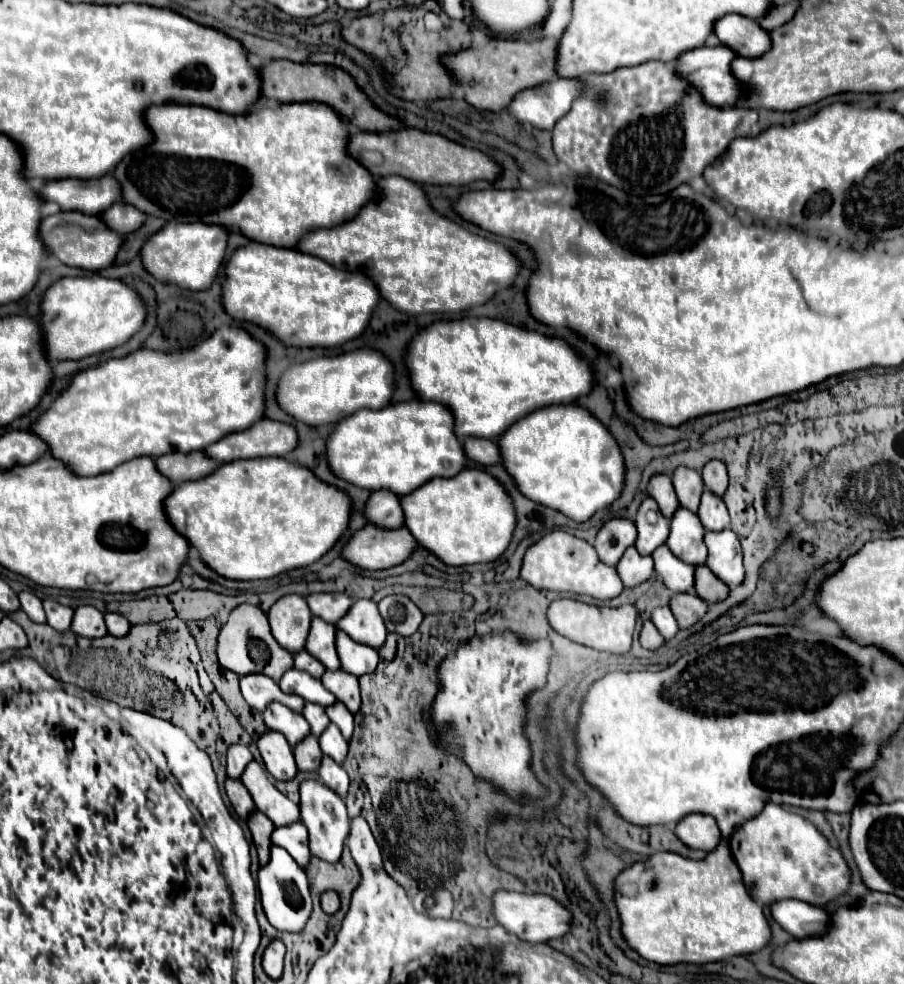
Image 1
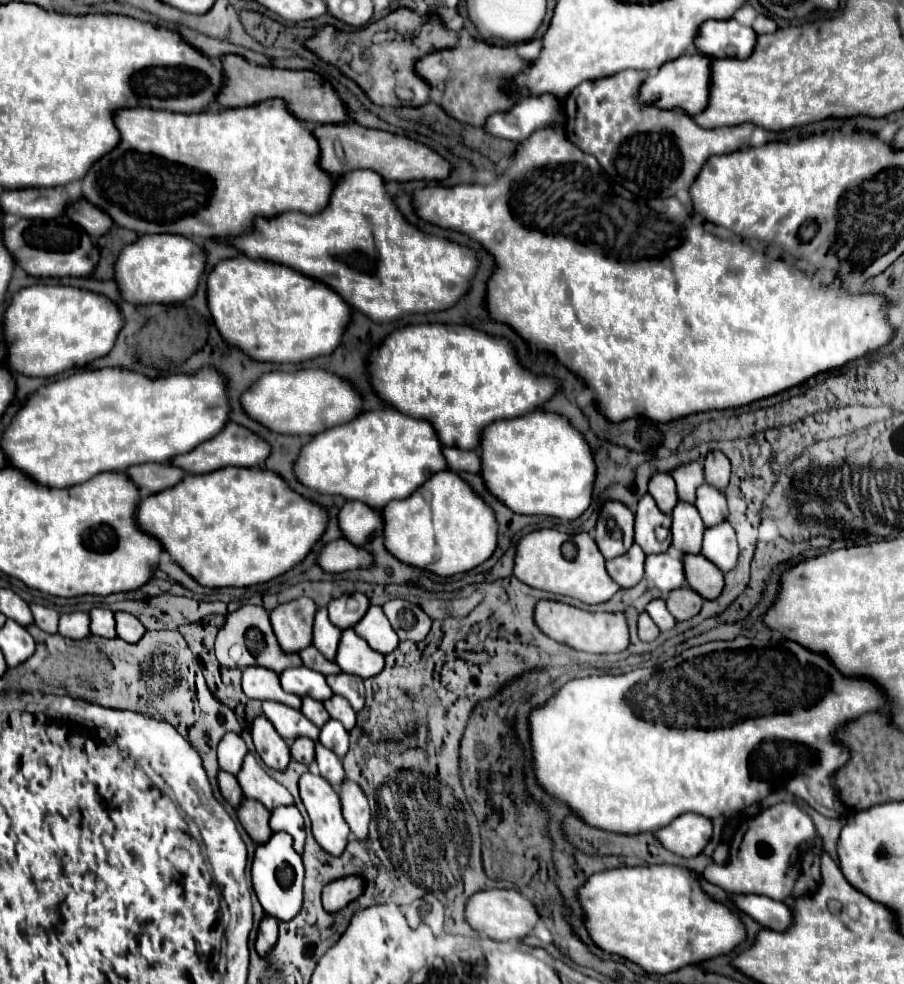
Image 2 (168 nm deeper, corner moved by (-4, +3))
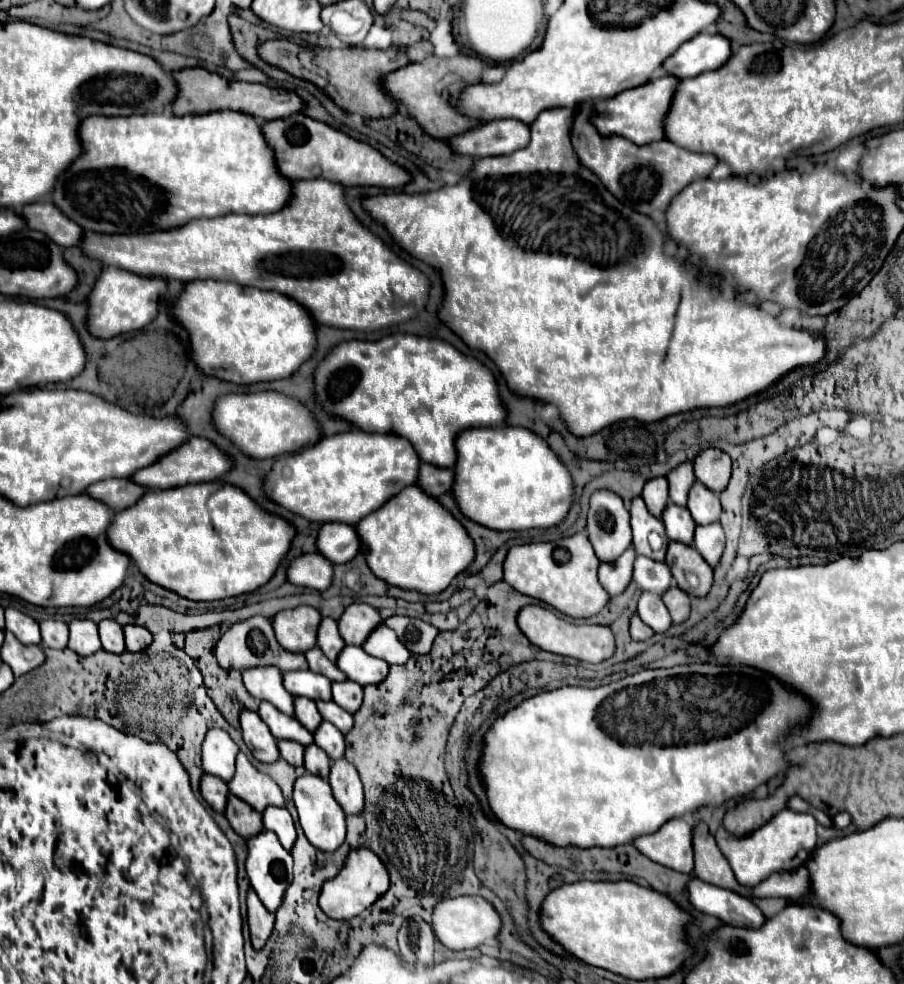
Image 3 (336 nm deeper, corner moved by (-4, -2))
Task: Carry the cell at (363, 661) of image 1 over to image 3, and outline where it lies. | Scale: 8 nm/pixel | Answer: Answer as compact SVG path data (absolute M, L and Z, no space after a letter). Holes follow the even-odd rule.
M346 645L340 651L336 665L346 673L348 679L360 683L362 687L370 685L370 683L380 683L388 675L386 661L374 659L374 657L366 655L362 647L354 647L354 645Z

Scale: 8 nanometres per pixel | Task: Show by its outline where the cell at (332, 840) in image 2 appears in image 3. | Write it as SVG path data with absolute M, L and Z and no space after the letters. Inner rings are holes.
M310 773L298 777L294 783L294 803L300 815L300 825L314 847L320 851L336 851L346 841L346 817L332 797L332 789L326 779Z

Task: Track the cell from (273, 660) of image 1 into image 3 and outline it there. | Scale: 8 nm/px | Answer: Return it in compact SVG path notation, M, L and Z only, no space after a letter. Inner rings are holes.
M250 617L246 621L234 623L218 641L216 645L216 657L222 669L250 669L250 667L280 667L280 671L292 671L292 669L308 669L308 663L302 653L290 653L282 649L274 637L272 623L266 617Z

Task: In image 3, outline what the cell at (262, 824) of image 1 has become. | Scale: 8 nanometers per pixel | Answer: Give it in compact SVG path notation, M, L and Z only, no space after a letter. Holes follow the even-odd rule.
M230 795L228 797L228 805L226 805L226 813L224 813L232 825L232 829L244 837L250 839L258 833L264 831L262 827L262 813L254 811L248 803L242 803L242 799Z

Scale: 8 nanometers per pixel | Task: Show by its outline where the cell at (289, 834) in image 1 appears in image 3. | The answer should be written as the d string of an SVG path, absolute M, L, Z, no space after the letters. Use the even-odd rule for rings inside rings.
M266 807L262 819L264 819L264 827L278 835L282 847L286 847L286 851L292 851L296 839L296 827L290 811L286 807Z

